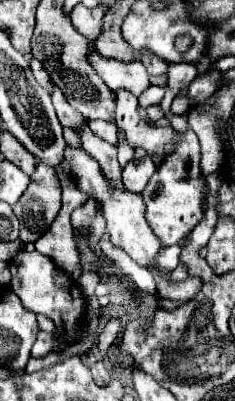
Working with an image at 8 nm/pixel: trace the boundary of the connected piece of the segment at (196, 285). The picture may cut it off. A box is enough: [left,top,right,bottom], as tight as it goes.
[152,273,202,305]

